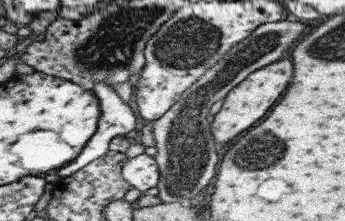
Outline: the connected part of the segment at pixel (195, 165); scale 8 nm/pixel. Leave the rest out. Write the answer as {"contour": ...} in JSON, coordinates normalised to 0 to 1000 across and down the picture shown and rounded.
{"contour":[[[835,77],[817,95],[771,100],[748,118],[719,167],[690,186],[678,213],[667,213],[641,267],[620,285],[609,312],[597,312],[545,403],[528,412],[499,484],[472,511],[441,561],[441,611],[452,643],[455,692],[443,719],[455,738],[461,778],[461,819],[455,833],[458,878],[467,919],[507,919],[528,905],[545,914],[551,891],[562,891],[574,864],[600,837],[626,792],[626,747],[632,747],[632,683],[620,629],[609,602],[609,516],[603,493],[620,457],[643,448],[670,394],[678,394],[693,367],[701,367],[722,330],[742,312],[765,303],[780,285],[812,271],[812,249],[843,195],[855,199],[875,172],[887,145],[887,104],[864,86]]]}

